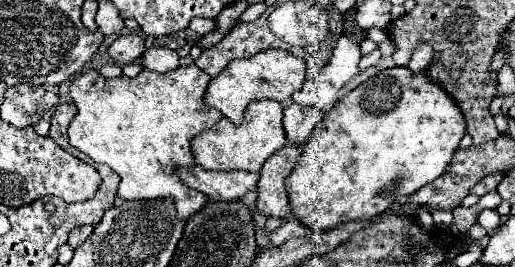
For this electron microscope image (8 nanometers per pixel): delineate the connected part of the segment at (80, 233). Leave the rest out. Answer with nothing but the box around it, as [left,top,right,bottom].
[69,225,93,247]

